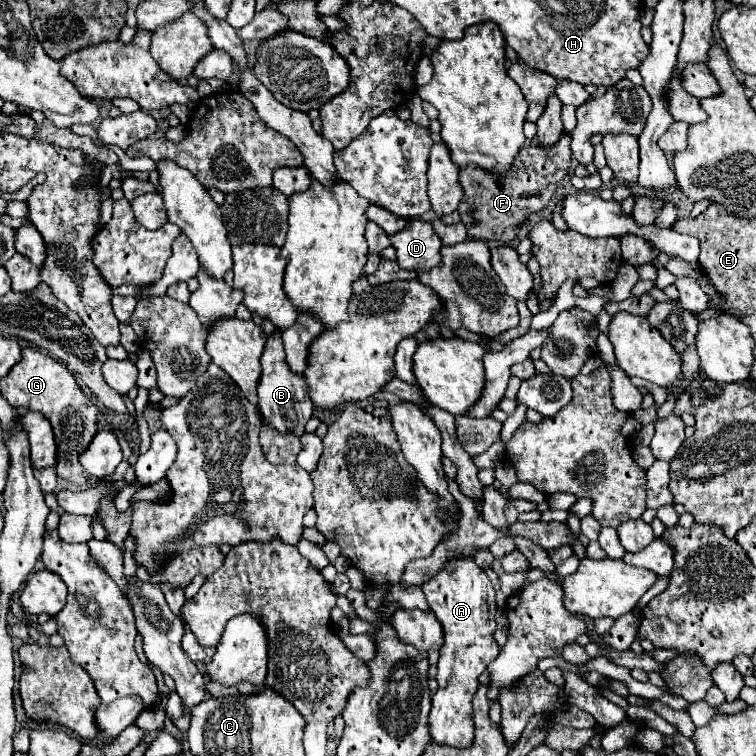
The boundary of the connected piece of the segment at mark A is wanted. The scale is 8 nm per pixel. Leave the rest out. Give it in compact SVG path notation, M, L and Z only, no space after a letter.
M454 559L446 563L436 577L422 583L422 591L432 613L444 627L444 645L440 649L436 675L438 691L432 695L430 737L436 743L468 747L474 737L472 697L478 689L478 677L500 653L498 643L494 643L496 593L488 575L474 563L474 559Z

